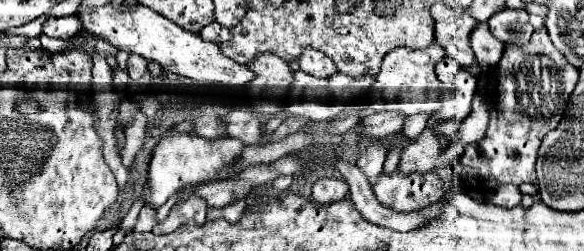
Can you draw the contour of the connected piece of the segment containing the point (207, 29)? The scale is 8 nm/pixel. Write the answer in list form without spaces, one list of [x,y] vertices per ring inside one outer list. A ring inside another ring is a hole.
[[[212,22],[212,24],[204,26],[204,28],[202,28],[202,32],[200,32],[200,36],[202,36],[204,40],[216,42],[216,44],[228,42],[228,40],[232,38],[232,36],[230,36],[230,30],[228,30],[228,28],[224,28],[224,26],[220,26],[218,22]]]

